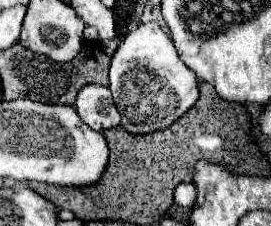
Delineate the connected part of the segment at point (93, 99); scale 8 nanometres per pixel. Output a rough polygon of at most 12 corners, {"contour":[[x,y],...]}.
{"contour":[[84,86],[76,112],[92,130],[120,124],[106,86]]}

